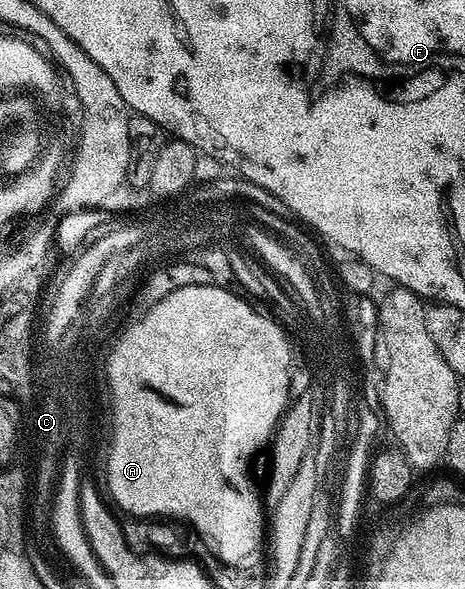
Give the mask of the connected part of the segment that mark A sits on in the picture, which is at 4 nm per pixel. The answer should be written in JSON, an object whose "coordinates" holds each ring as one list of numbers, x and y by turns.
{"coordinates":[[211,282,204,286,184,286,168,298,156,302,147,313,137,317,135,324,130,324,122,332,122,337,113,341,106,359,106,378,110,388,113,405,114,437,108,449,110,456,106,460,106,484,110,487,109,499,119,504,131,517,177,518,193,528,211,548,215,556,226,564,245,565,246,559,258,548,258,539,263,539,262,512,263,497,254,489,250,481,250,459,267,447,268,441,275,434,275,429,283,419,288,408,290,394,290,362,292,363,292,344,277,319,269,320,262,312,257,312,249,299,241,300,234,292,226,288,217,288]]}

